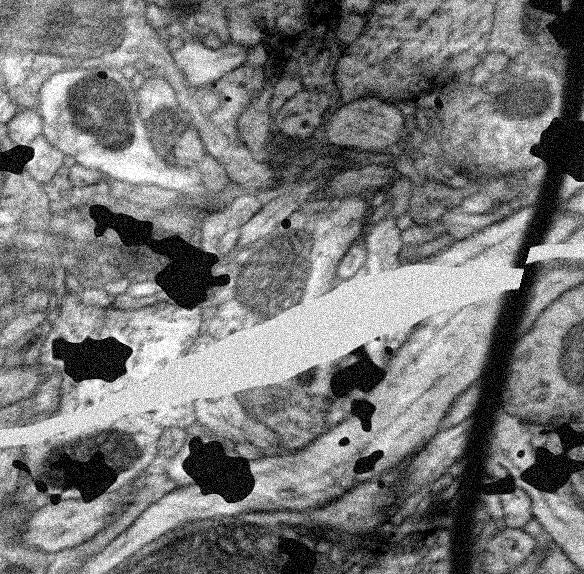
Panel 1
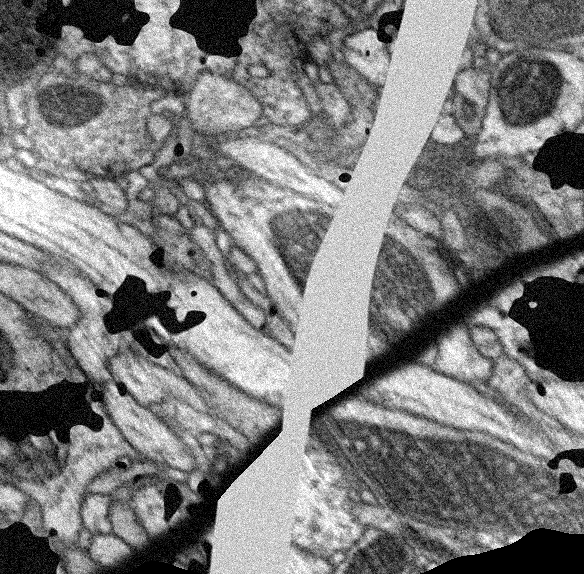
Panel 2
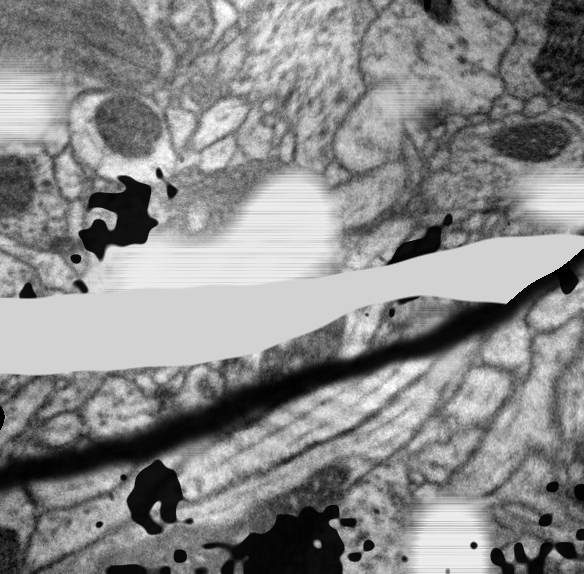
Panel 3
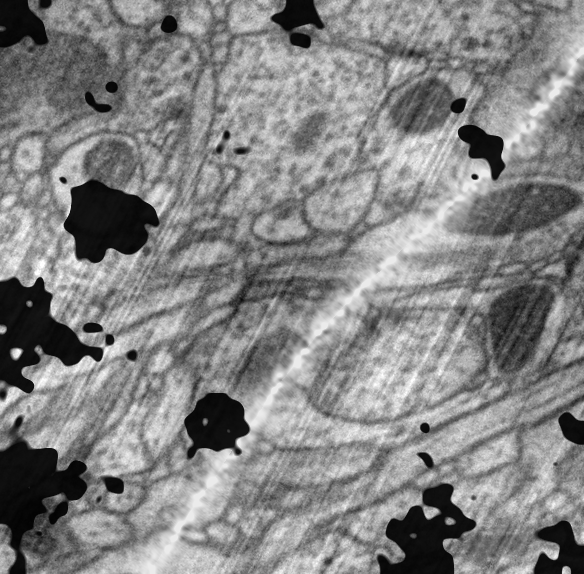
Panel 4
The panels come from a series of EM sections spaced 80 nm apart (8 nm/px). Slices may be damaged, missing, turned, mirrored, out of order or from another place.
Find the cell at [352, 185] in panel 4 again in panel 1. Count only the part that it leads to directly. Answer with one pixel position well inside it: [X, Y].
[369, 124]

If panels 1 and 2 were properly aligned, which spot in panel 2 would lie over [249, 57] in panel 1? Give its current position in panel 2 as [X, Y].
[321, 44]

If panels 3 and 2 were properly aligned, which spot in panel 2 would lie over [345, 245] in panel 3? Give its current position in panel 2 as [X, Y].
[257, 185]

